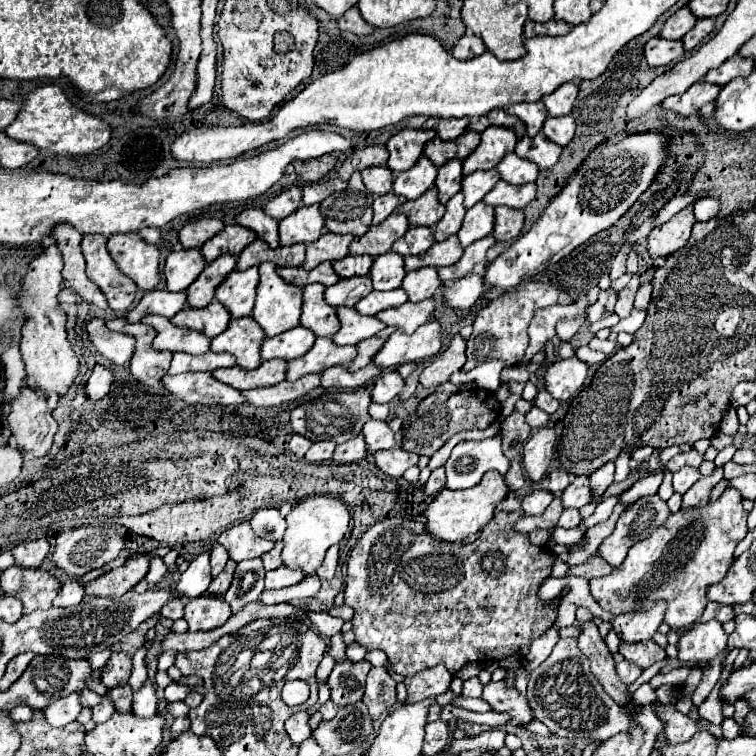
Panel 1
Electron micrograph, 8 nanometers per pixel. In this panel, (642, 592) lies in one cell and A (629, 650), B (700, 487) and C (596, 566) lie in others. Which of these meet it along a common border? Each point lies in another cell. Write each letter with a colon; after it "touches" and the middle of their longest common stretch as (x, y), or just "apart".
A: apart
B: touches (695, 506)
C: touches (601, 576)

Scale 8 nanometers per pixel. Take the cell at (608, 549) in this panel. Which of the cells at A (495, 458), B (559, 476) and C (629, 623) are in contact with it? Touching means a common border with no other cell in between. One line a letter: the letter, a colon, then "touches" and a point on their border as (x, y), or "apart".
A: apart
B: apart
C: apart

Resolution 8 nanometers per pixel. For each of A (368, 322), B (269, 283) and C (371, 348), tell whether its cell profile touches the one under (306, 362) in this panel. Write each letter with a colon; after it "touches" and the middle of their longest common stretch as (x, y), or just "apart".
A: touches (341, 344)
B: apart
C: touches (356, 355)

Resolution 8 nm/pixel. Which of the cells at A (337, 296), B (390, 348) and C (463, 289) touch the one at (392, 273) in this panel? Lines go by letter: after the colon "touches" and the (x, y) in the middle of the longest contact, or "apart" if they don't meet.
A: touches (371, 282)
B: apart
C: apart

